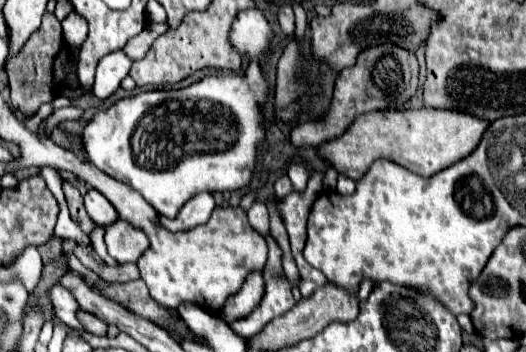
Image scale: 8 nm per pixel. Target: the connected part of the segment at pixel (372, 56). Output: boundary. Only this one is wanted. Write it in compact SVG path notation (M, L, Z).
M395 44L369 46L357 56L357 64L353 68L347 68L337 76L329 114L319 124L313 124L313 128L301 128L301 124L293 126L291 142L297 148L303 148L333 140L341 136L359 114L383 108L397 108L403 102L407 102L417 92L417 88L419 88L419 62L415 52L409 52Z

